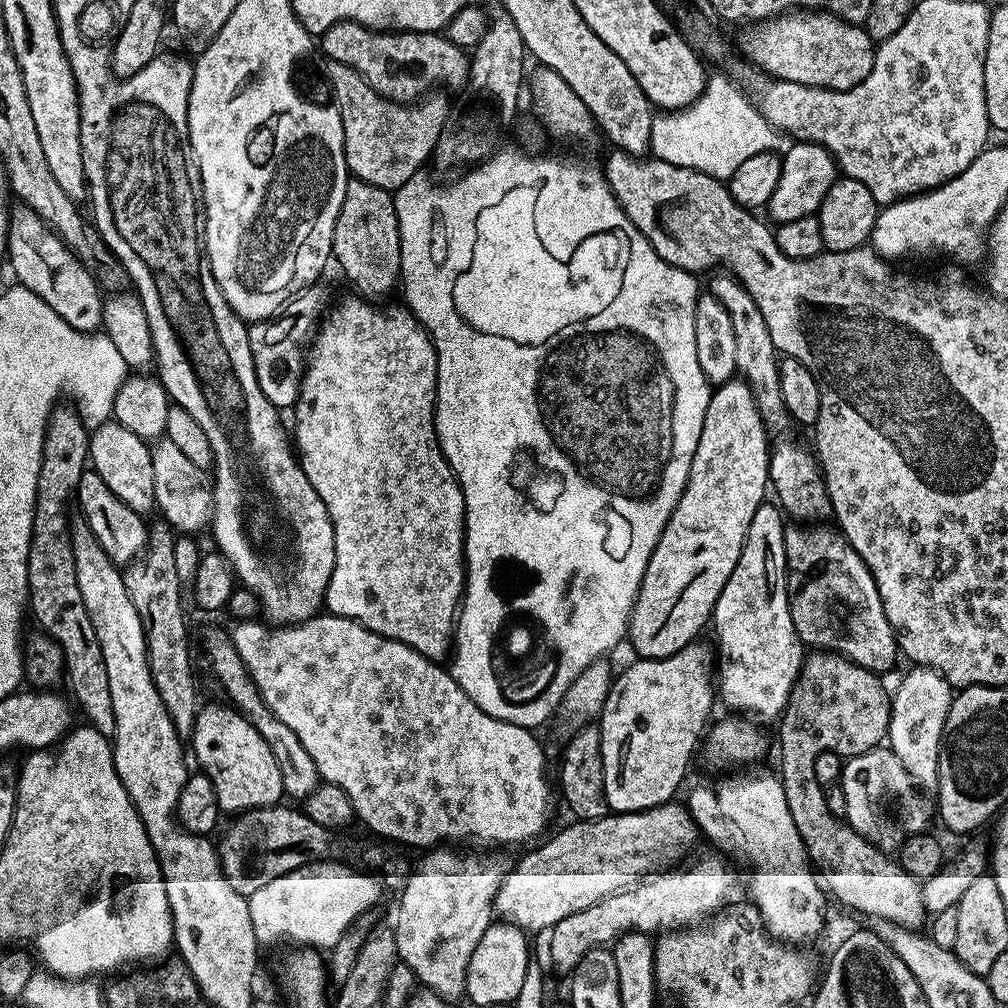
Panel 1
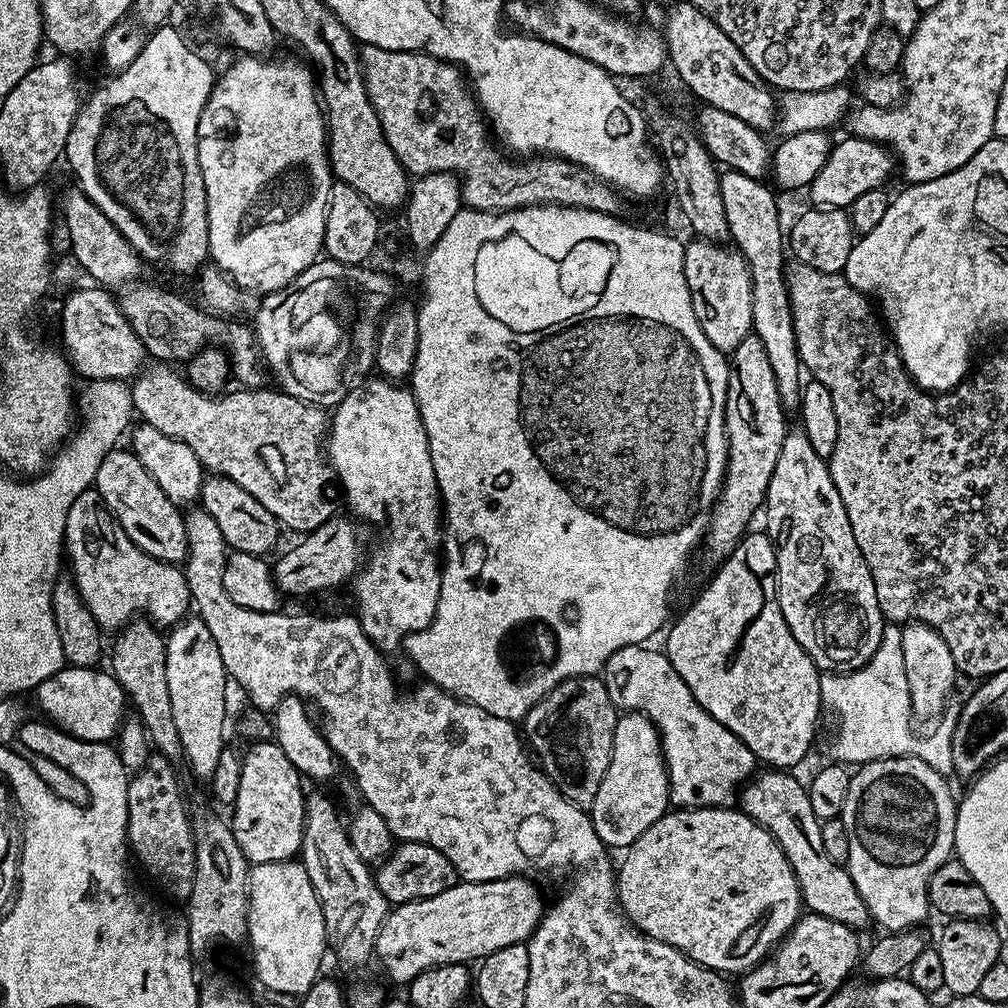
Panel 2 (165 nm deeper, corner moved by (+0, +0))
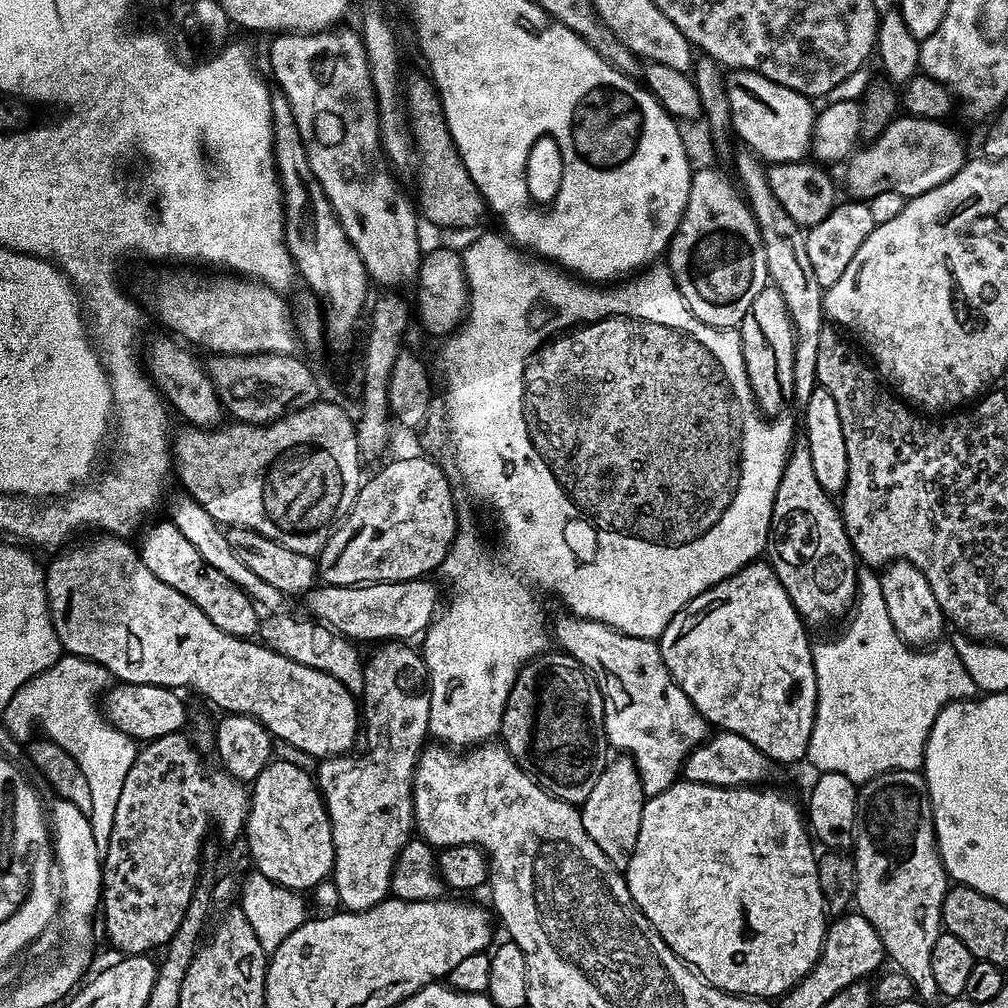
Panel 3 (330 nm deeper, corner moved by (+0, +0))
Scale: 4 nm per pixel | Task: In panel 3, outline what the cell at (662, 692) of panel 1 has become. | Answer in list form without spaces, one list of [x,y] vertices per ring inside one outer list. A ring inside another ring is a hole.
[[[620,754],[609,759],[598,782],[594,782],[594,790],[590,790],[590,798],[586,798],[584,803],[579,805],[582,826],[586,834],[594,838],[598,850],[602,850],[602,854],[606,854],[609,862],[618,869],[627,869],[634,854],[634,846],[638,846],[638,830],[642,826],[645,799],[636,763],[632,757]]]

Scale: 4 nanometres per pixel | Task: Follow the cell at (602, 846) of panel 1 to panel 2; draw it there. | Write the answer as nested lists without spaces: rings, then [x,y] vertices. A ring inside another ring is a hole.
[[[507,876],[501,880],[477,884],[458,882],[450,890],[442,890],[442,894],[434,894],[434,898],[422,898],[395,905],[380,927],[376,939],[375,959],[380,959],[385,974],[394,983],[407,986],[418,974],[431,968],[443,964],[479,962],[494,954],[494,950],[527,942],[546,911],[546,903],[544,904],[539,890],[530,881],[531,879],[523,876]]]

